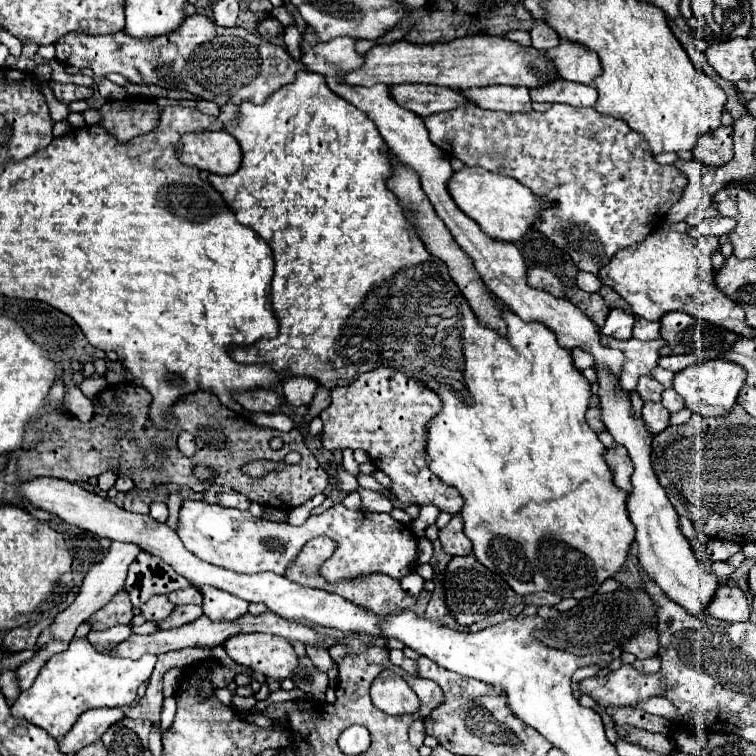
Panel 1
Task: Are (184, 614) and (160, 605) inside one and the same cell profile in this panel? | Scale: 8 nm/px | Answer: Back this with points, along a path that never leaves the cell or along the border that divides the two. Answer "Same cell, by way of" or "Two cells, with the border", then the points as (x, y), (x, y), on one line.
Two cells, with the border (157, 624), (169, 619), (169, 617), (172, 615), (172, 612), (175, 611), (176, 605)

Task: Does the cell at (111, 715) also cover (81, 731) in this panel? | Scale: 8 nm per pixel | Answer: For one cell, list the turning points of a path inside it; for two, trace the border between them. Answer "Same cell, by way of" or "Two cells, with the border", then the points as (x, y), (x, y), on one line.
Same cell, by way of (94, 720)

